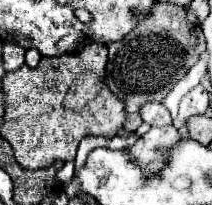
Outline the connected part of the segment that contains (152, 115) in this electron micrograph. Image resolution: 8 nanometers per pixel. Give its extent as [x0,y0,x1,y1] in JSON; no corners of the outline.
[141,102,171,126]

